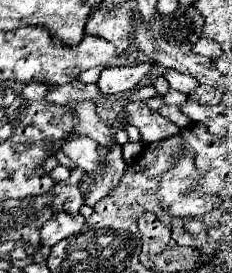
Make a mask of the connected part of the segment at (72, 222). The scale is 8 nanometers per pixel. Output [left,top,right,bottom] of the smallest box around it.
[41,211,85,247]

